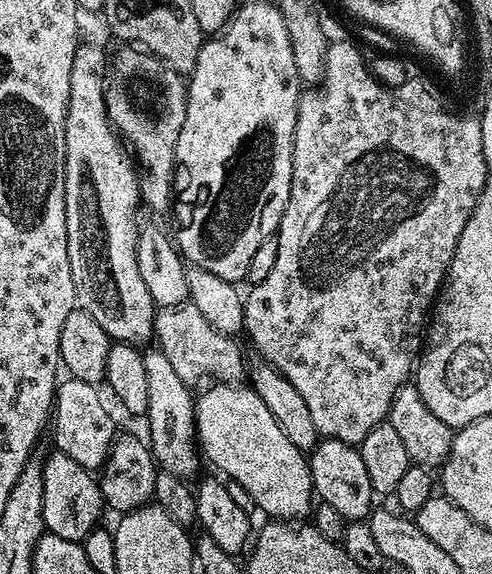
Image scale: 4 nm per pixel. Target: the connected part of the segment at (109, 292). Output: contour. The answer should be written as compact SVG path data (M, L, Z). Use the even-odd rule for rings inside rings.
M81 43L76 49L74 66L70 70L70 102L66 114L66 166L64 167L64 181L66 182L66 250L70 254L70 274L74 278L74 290L76 291L76 302L79 311L90 314L102 330L113 341L122 344L134 344L144 346L147 340L153 339L156 330L157 307L150 298L150 290L146 290L146 282L142 280L142 273L138 270L138 254L136 253L136 238L138 235L138 223L136 224L136 211L142 208L140 198L140 178L138 169L130 155L129 149L122 143L121 137L114 131L111 122L108 120L108 111L104 108L104 85L106 73L110 67L109 53L104 53L96 44Z

